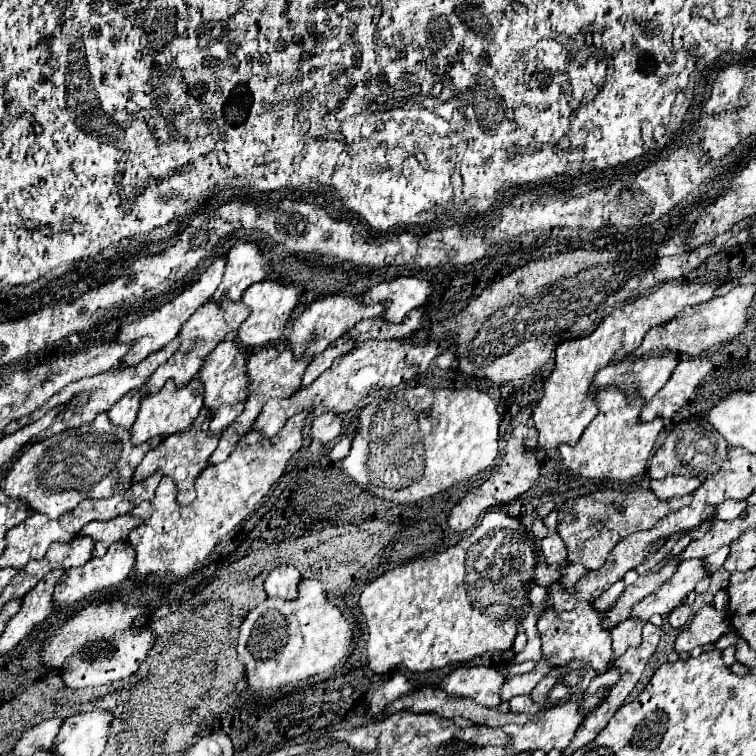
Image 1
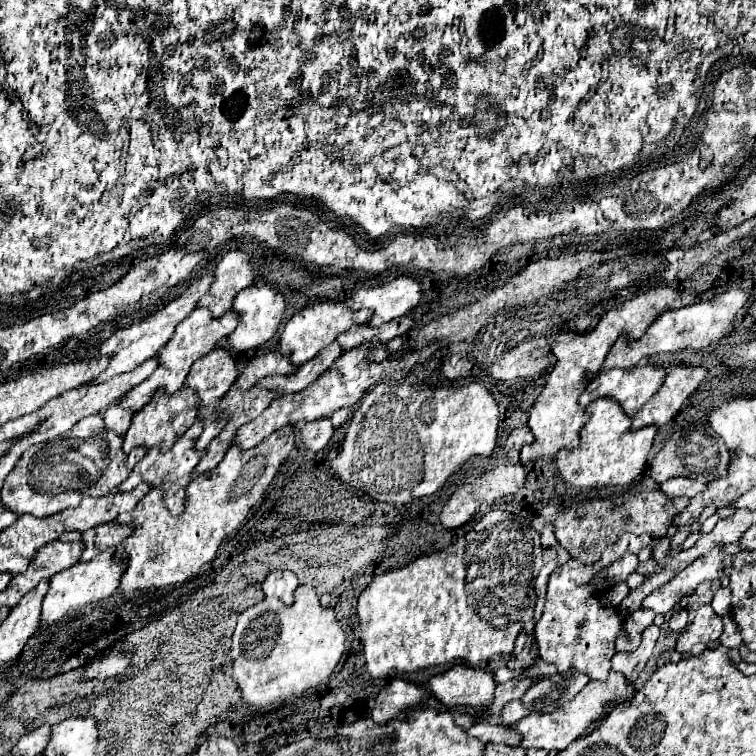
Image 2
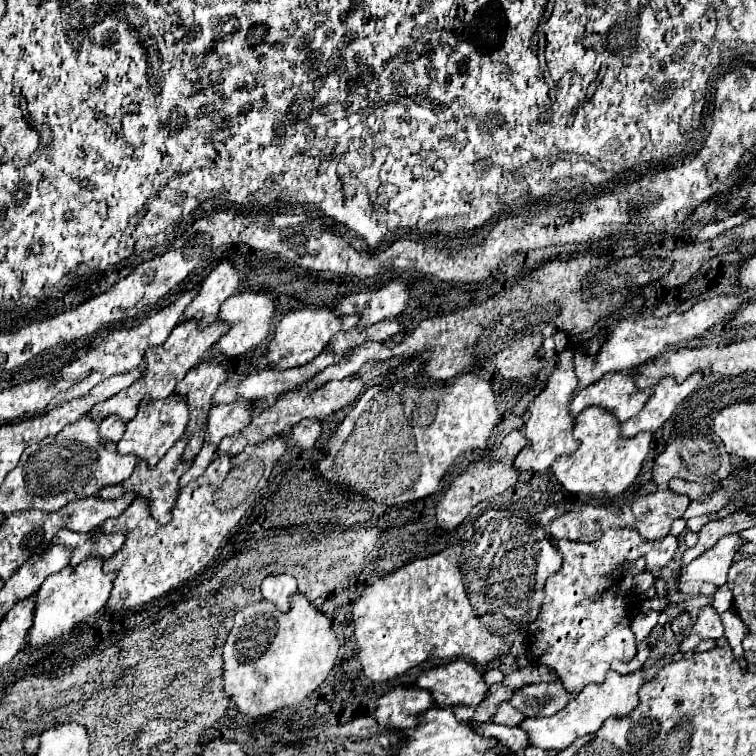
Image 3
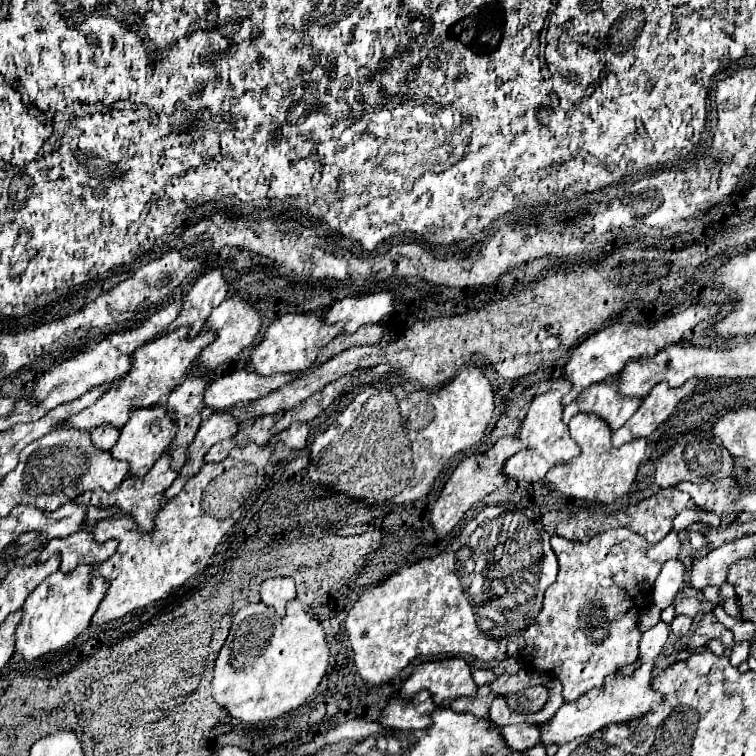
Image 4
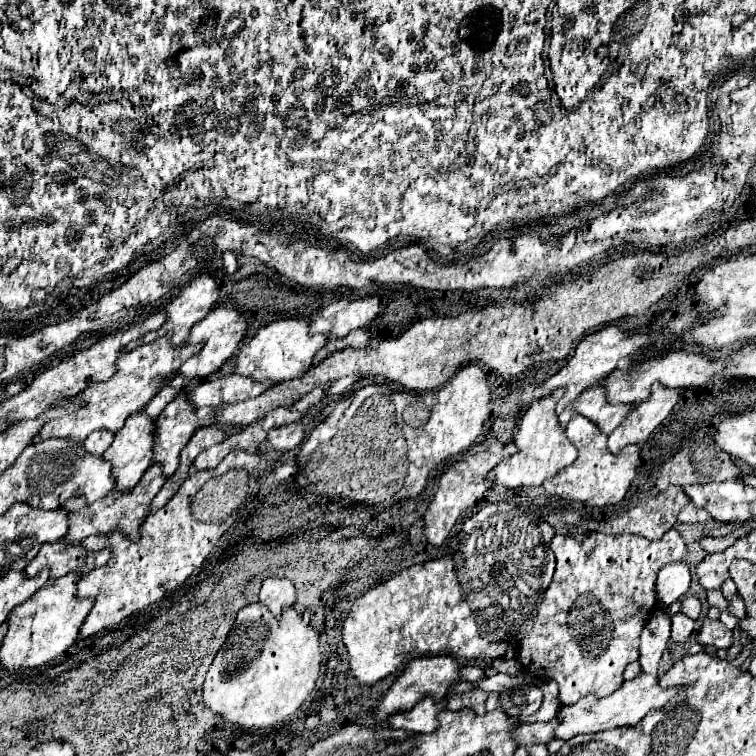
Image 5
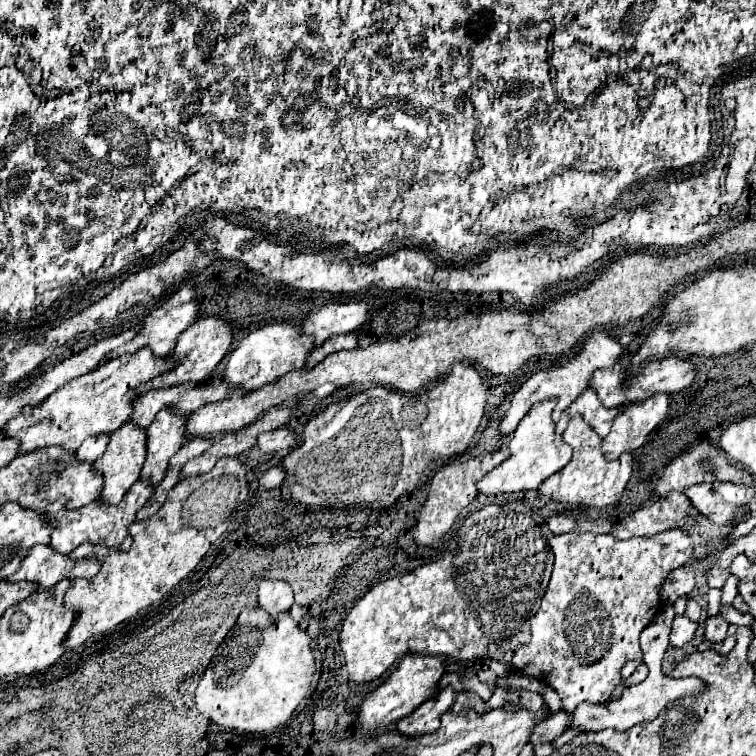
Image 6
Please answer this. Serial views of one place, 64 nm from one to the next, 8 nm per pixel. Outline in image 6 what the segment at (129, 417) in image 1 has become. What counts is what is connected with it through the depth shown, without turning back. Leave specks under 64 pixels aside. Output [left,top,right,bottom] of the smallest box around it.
[76,434,110,462]

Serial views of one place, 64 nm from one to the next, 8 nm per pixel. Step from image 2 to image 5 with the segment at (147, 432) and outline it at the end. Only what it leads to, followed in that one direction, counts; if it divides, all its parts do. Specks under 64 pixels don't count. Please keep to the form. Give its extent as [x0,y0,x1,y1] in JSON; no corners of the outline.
[104,412,156,488]

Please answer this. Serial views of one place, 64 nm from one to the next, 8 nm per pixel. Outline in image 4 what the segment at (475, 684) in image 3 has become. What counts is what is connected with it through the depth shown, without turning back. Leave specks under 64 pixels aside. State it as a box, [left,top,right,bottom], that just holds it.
[398,658,478,706]

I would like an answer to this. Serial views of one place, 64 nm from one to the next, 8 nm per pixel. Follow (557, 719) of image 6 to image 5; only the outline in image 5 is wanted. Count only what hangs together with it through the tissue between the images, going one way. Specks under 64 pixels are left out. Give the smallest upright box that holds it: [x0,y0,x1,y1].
[512,718,556,746]

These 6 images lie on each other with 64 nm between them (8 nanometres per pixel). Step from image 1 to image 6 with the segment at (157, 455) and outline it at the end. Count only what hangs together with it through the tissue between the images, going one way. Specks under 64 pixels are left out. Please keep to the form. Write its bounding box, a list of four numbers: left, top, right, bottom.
[44,480,156,554]

